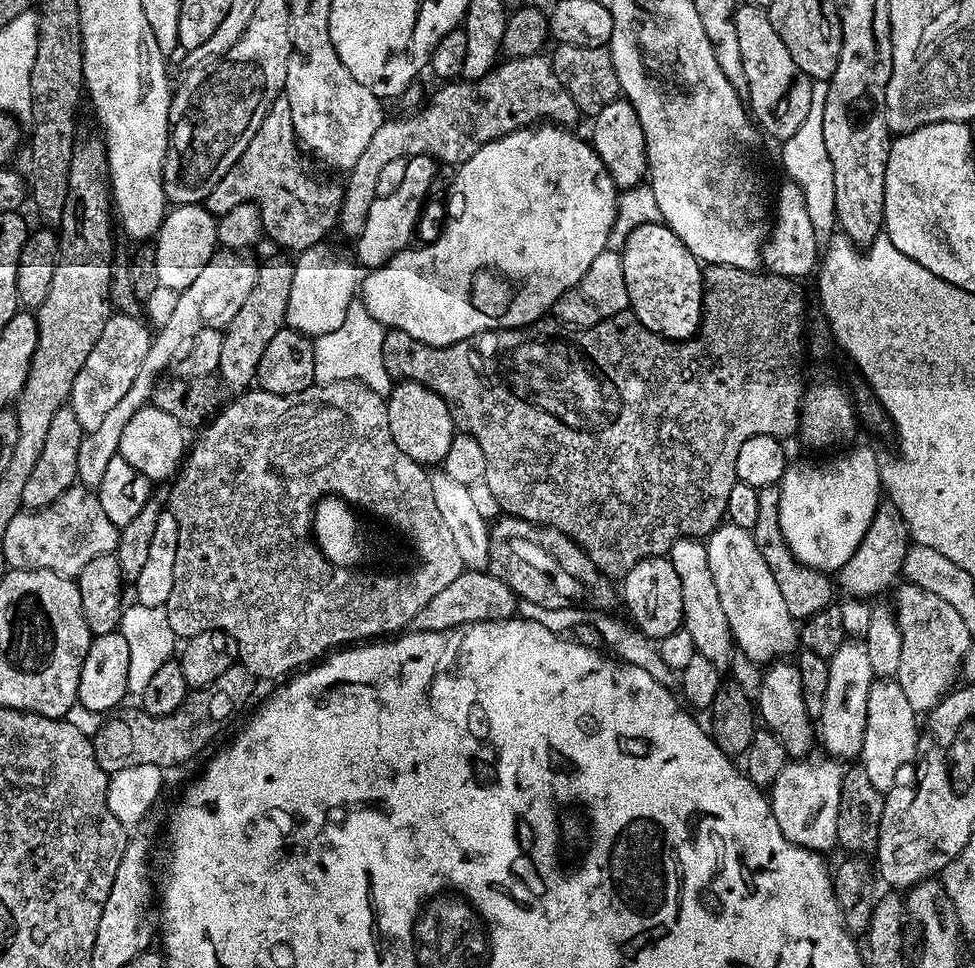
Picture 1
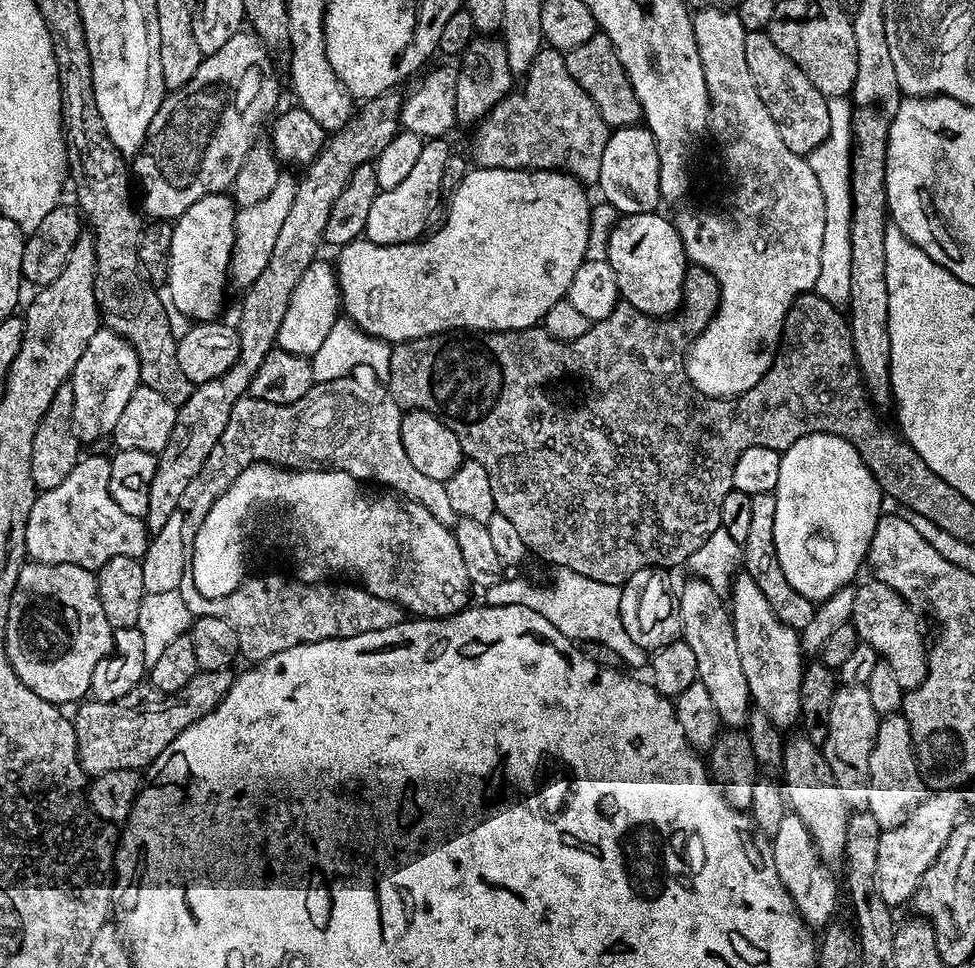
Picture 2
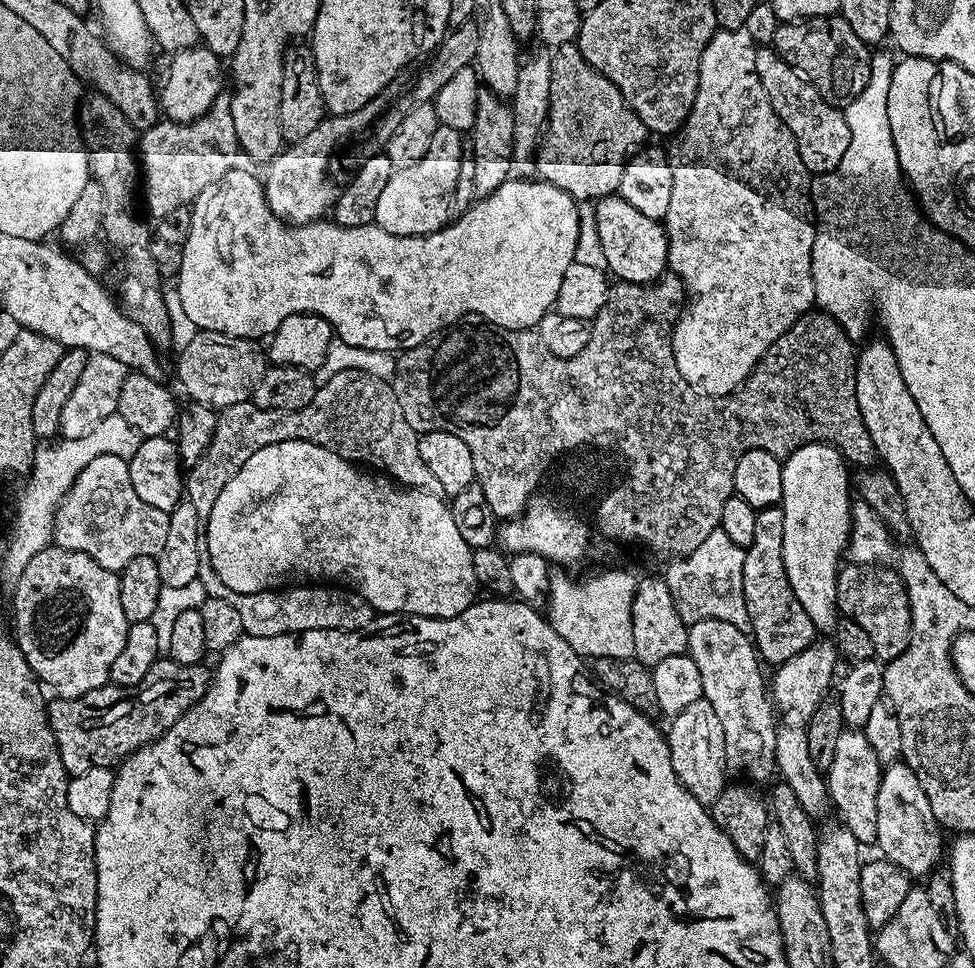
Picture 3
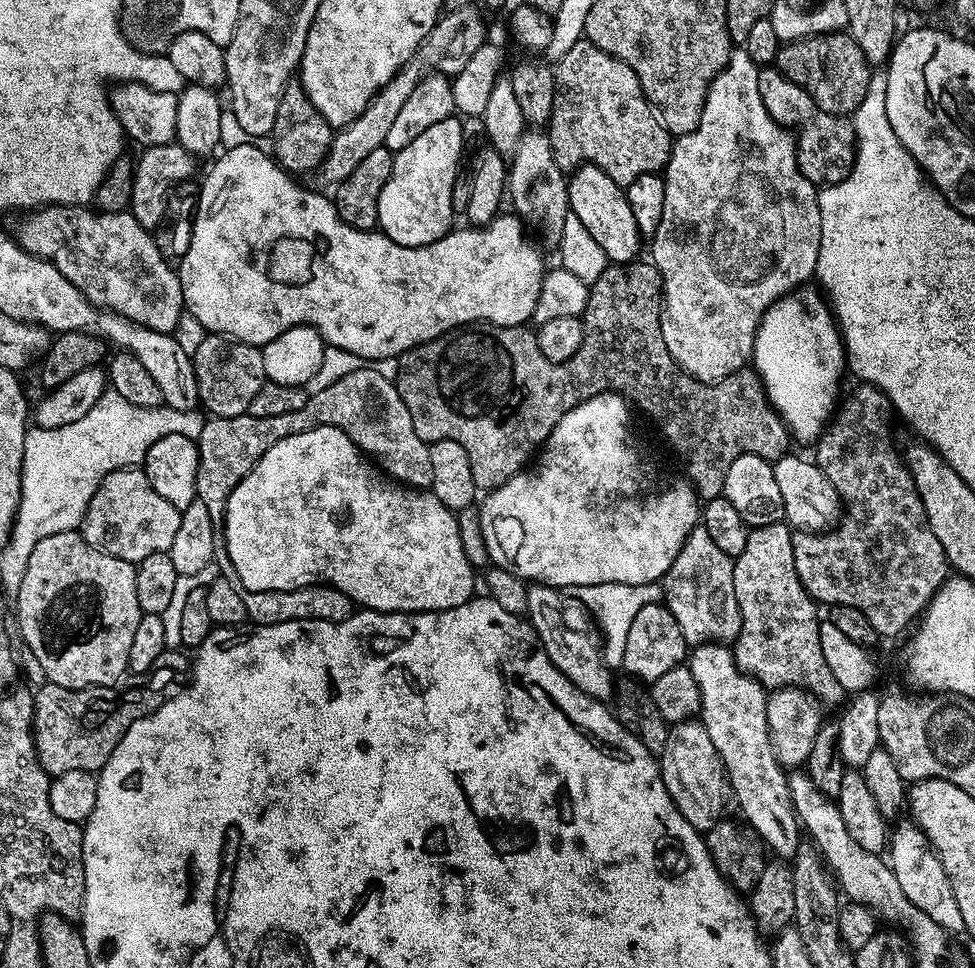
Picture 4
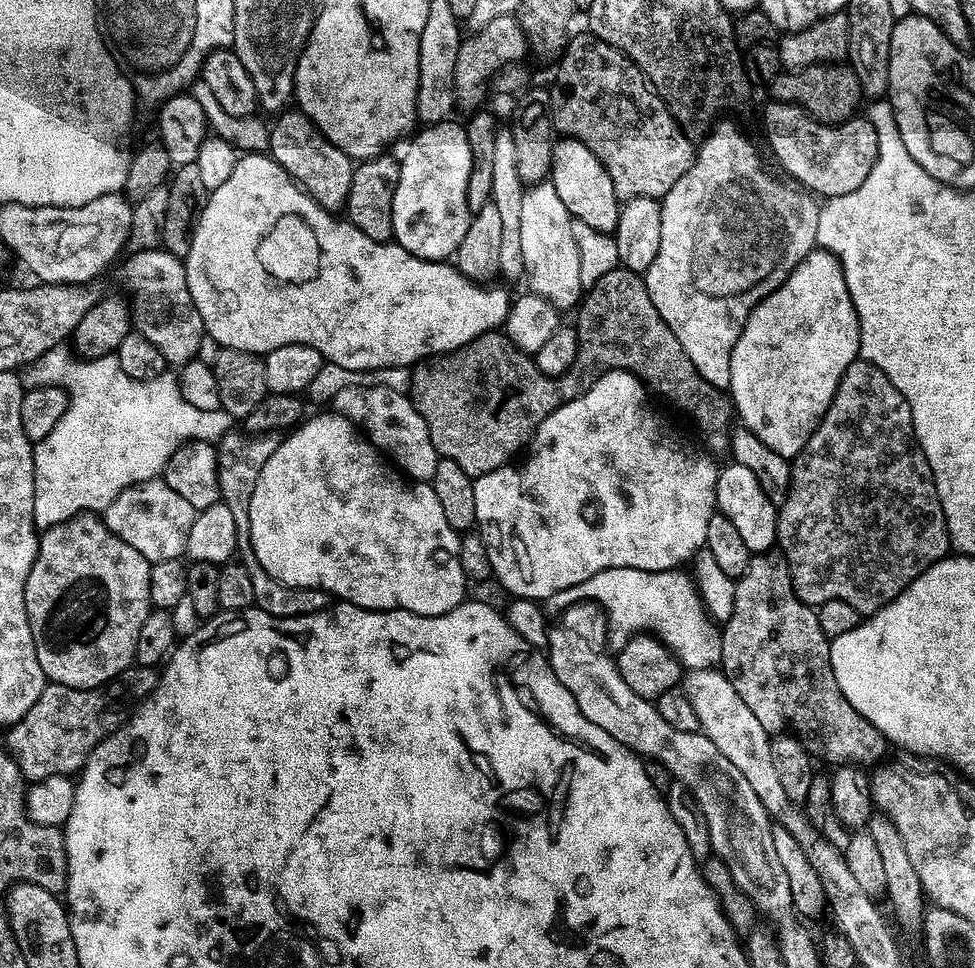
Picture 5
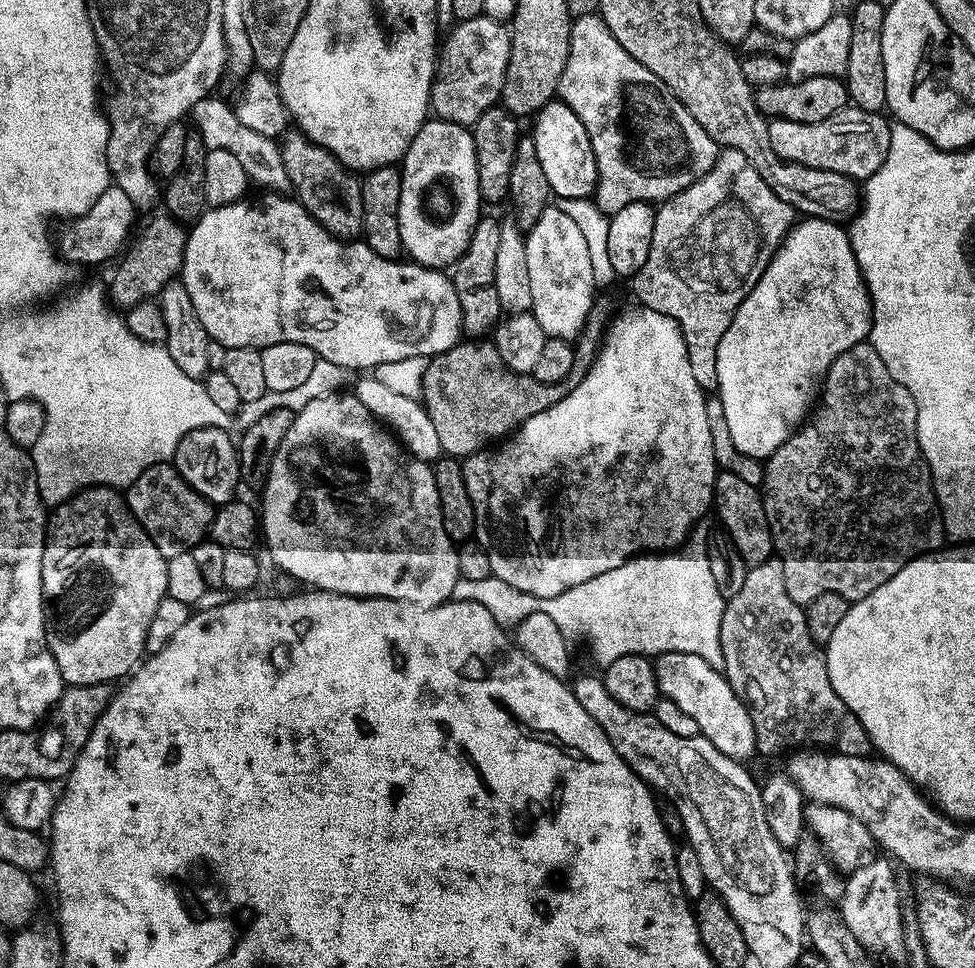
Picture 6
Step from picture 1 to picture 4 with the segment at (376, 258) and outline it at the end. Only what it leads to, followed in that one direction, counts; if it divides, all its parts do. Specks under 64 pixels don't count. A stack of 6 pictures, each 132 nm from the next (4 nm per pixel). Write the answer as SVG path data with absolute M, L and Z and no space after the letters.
M455 115L442 118L442 122L434 122L410 146L392 157L392 173L382 186L382 194L378 194L378 228L385 236L402 246L417 248L433 244L442 239L453 227L452 224L452 191L456 188L456 163L460 155L465 155L462 123Z

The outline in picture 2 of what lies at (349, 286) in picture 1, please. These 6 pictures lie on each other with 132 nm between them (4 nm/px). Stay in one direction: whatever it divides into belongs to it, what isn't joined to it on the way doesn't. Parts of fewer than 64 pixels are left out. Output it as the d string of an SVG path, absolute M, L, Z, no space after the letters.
M318 258L311 264L310 269L306 270L301 281L298 282L294 294L291 295L286 315L276 335L277 347L286 350L287 353L312 357L318 352L322 343L326 342L330 330L339 319L342 304L339 279L335 267L323 260Z

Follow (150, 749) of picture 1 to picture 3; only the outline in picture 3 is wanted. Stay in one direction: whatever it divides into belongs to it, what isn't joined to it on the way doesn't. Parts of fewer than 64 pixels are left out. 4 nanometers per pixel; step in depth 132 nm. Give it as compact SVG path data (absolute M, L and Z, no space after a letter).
M157 658L152 667L152 671L148 673L147 680L143 685L134 688L120 688L117 684L107 683L103 688L95 688L86 694L82 694L78 698L52 698L47 701L46 707L48 710L48 721L50 722L50 730L54 730L54 738L58 742L58 754L62 758L62 766L68 771L69 777L77 776L78 774L86 774L86 770L94 770L95 768L112 768L124 761L131 752L136 752L144 744L149 744L152 740L157 740L166 730L170 730L170 726L174 726L174 722L178 722L178 718L182 714L186 714L186 710L190 710L190 706L194 706L202 698L202 694L208 689L210 679L209 669L204 669L203 663L199 664L176 664L167 658Z

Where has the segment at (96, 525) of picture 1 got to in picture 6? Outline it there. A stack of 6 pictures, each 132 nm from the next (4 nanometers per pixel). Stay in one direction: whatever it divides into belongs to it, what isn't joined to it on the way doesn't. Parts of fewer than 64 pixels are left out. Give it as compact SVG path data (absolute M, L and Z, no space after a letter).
M171 463L150 466L150 470L128 485L126 499L132 516L147 530L164 556L191 552L195 544L209 535L214 515L213 505L202 494L195 492Z

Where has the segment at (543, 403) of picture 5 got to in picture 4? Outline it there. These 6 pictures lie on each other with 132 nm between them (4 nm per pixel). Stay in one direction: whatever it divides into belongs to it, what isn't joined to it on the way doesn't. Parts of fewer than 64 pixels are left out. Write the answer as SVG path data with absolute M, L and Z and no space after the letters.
M633 262L630 264L614 264L609 263L603 274L591 284L588 290L588 305L582 317L584 322L584 333L582 334L582 346L578 346L578 354L574 354L574 358L570 358L566 362L550 362L550 358L546 358L546 354L542 354L542 350L538 350L538 342L536 341L535 331L531 327L515 324L514 326L498 326L497 324L489 324L487 326L472 326L467 330L453 330L444 333L443 336L434 338L425 344L418 344L415 348L411 348L399 357L400 365L398 366L398 374L394 381L398 394L402 398L402 402L406 402L406 410L410 410L410 422L414 422L414 434L418 434L418 438L422 438L425 444L430 445L439 440L453 440L458 442L458 446L462 446L462 450L466 450L467 457L470 458L470 471L474 474L474 482L477 489L491 490L502 486L508 479L515 476L533 459L534 453L547 441L549 434L554 430L554 426L558 426L558 422L562 422L562 418L570 410L574 410L574 406L578 406L582 402L586 402L590 398L594 398L603 392L617 392L619 396L623 396L629 405L637 413L645 412L653 425L659 429L662 425L668 424L668 432L670 438L666 441L667 447L673 453L676 453L682 446L698 446L700 452L696 456L696 452L690 452L692 456L692 464L683 464L683 471L686 473L687 479L693 488L696 489L697 496L701 501L707 502L713 500L716 496L721 495L726 482L726 470L730 470L730 466L734 466L734 458L744 456L750 452L750 440L746 440L746 436L740 430L746 430L744 426L752 426L756 422L756 446L753 453L762 457L764 460L774 462L777 458L785 455L789 451L790 433L783 418L772 409L772 405L768 403L768 395L764 392L764 386L758 386L760 376L757 374L755 367L745 366L739 368L734 374L730 374L726 379L717 381L715 384L704 384L700 380L695 380L689 372L683 372L670 354L670 350L666 350L666 342L662 338L662 322L660 314L664 303L664 283L660 277L660 271L656 265L651 262Z

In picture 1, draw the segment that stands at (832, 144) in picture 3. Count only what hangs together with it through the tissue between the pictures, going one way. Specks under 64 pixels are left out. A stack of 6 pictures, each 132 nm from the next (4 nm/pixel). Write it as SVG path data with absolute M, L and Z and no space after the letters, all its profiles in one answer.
M741 3L734 14L734 31L742 54L742 70L746 73L746 104L750 115L763 135L765 132L777 142L788 140L797 133L810 111L813 81L798 70L798 62L790 58L790 50L786 50L782 38L778 38L767 8Z

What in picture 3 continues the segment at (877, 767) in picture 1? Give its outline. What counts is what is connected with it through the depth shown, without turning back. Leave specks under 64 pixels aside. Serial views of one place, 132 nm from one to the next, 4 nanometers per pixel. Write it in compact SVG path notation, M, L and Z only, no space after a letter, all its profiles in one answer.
M903 762L887 765L880 773L880 785L878 786L878 838L876 839L875 847L880 848L879 855L894 866L898 866L910 878L924 875L927 877L937 871L936 863L943 856L945 859L946 840L944 844L943 834L945 835L938 818L934 818L930 798L926 794L924 787L918 782L914 770L910 770L910 766Z

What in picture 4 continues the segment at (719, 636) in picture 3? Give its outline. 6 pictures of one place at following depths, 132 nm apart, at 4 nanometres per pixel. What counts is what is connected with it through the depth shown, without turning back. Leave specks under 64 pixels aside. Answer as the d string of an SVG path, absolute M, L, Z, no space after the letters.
M715 642L693 647L686 667L698 682L700 716L721 756L731 795L732 792L736 795L736 804L745 816L741 817L769 849L772 847L776 851L779 859L791 861L802 842L802 825L792 808L785 769L780 767L770 742L766 722L769 693L764 685L738 667L736 653L727 643Z

